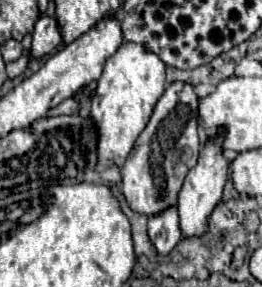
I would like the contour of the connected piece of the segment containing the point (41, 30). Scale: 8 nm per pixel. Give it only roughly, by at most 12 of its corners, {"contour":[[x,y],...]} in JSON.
{"contour":[[42,16],[32,34],[30,58],[42,58],[62,44],[54,18]]}

